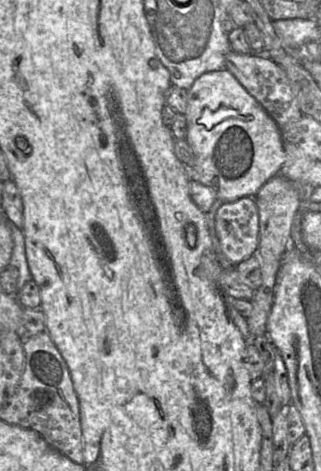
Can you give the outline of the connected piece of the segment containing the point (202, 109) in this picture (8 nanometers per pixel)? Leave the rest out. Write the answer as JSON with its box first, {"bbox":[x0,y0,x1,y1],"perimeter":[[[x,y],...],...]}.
{"bbox":[184,69,286,203],"perimeter":[[[227,69],[204,73],[194,81],[187,90],[184,116],[187,122],[185,140],[195,156],[193,166],[186,167],[188,176],[211,188],[218,200],[228,203],[243,197],[254,198],[267,181],[280,173],[286,154],[279,126]]]}

